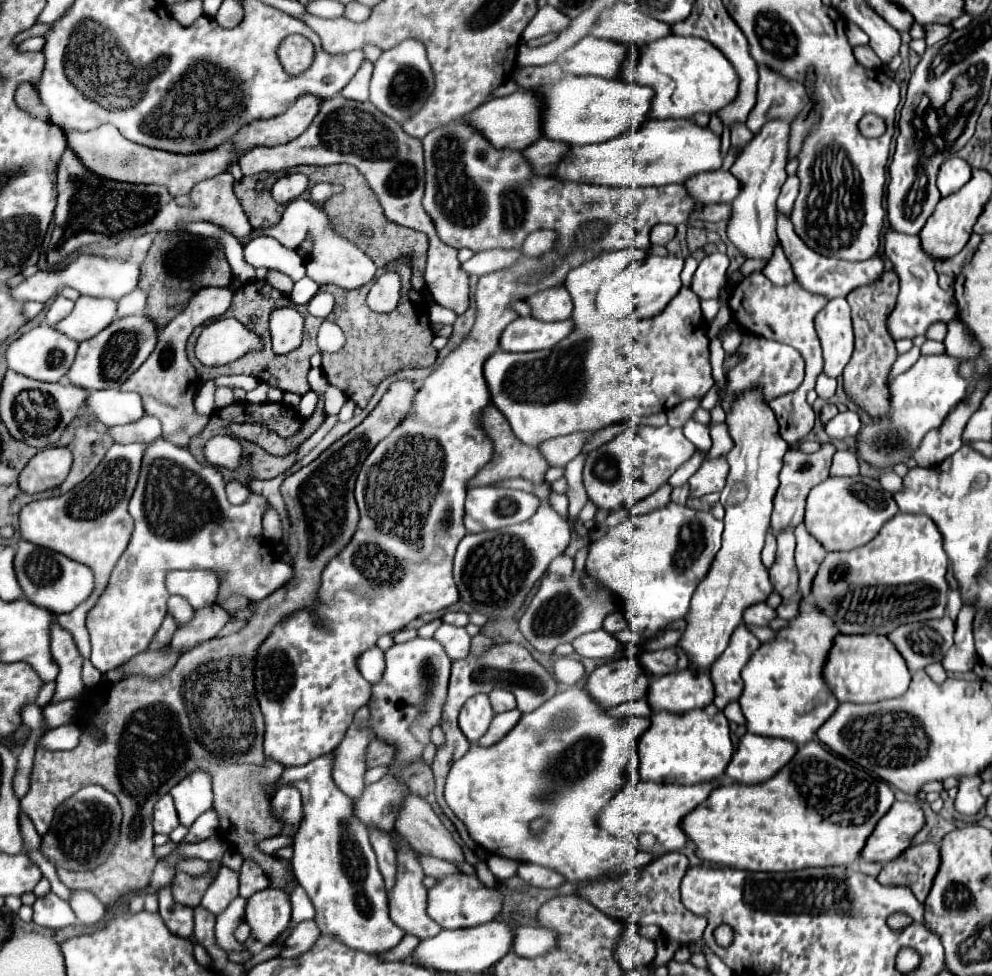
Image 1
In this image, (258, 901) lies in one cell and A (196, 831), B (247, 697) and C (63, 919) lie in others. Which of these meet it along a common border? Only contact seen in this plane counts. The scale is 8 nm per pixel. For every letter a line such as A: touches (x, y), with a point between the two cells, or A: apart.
A: apart
B: touches (281, 889)
C: apart

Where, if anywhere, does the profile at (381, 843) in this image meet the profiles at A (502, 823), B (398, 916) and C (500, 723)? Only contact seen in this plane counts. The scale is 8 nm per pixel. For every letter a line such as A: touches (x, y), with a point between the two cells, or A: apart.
A: apart
B: touches (396, 873)
C: apart

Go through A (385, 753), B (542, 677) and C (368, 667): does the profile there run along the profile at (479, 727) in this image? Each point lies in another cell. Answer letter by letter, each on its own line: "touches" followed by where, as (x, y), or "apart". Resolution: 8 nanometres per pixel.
A: apart
B: touches (459, 714)
C: apart

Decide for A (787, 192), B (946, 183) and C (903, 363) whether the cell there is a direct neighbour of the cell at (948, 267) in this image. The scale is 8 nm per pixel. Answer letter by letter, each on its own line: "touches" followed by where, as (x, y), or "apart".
A: apart
B: apart
C: apart

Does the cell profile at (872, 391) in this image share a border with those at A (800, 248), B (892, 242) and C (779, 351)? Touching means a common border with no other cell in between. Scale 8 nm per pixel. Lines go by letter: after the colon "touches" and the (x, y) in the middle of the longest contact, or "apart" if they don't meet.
A: touches (865, 285)
B: touches (894, 307)
C: apart

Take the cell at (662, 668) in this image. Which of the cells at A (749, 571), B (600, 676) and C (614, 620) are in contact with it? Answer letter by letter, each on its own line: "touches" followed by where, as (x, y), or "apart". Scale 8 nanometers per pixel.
A: touches (686, 654)
B: touches (642, 668)
C: apart

